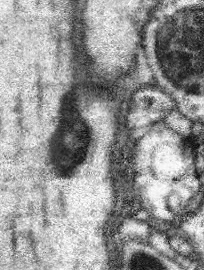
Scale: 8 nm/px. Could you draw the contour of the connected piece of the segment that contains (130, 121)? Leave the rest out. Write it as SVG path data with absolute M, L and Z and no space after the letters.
M158 85L142 87L133 94L130 107L126 110L124 126L128 124L128 132L136 132L139 127L152 126L164 120L177 102L171 94L168 94Z

